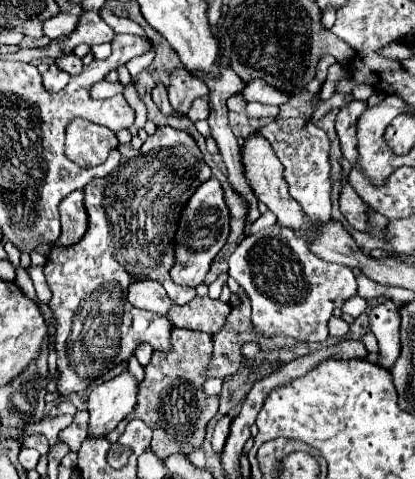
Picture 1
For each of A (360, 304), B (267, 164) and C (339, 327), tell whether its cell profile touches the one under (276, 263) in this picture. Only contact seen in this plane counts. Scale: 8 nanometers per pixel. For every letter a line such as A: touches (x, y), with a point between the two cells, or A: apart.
A: touches (348, 299)
B: touches (292, 228)
C: touches (327, 325)

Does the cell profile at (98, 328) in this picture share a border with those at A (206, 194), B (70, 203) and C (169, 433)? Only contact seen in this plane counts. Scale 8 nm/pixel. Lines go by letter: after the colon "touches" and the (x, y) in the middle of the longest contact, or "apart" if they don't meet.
A: touches (175, 238)
B: touches (87, 223)
C: touches (170, 342)

